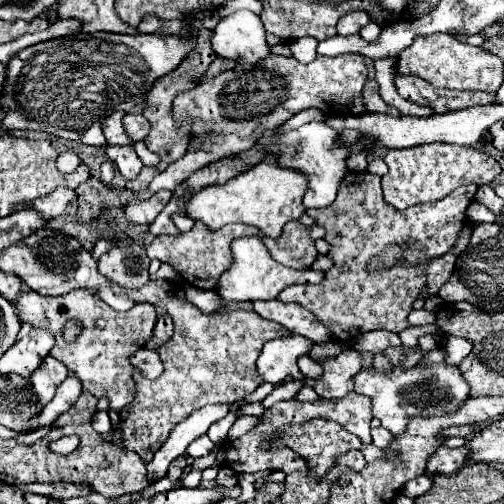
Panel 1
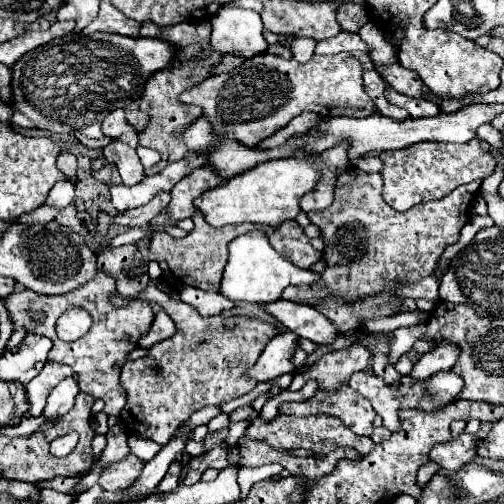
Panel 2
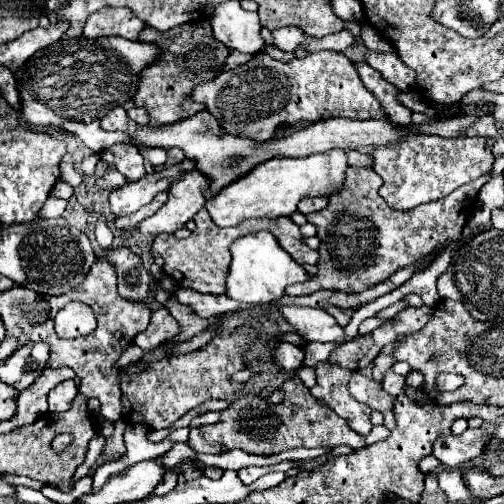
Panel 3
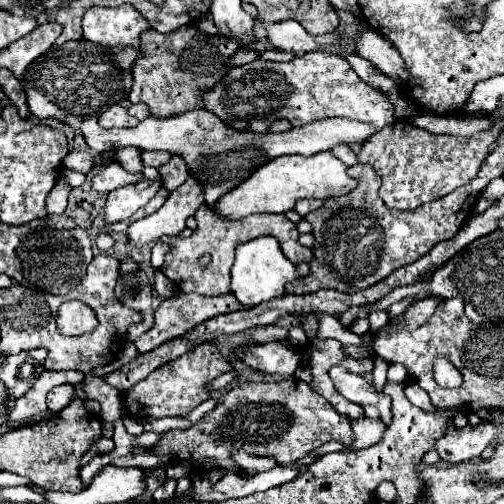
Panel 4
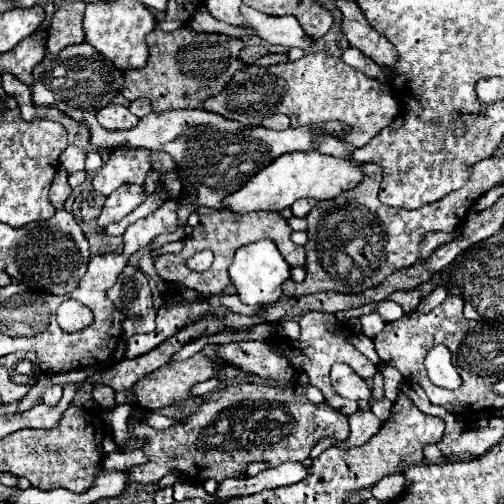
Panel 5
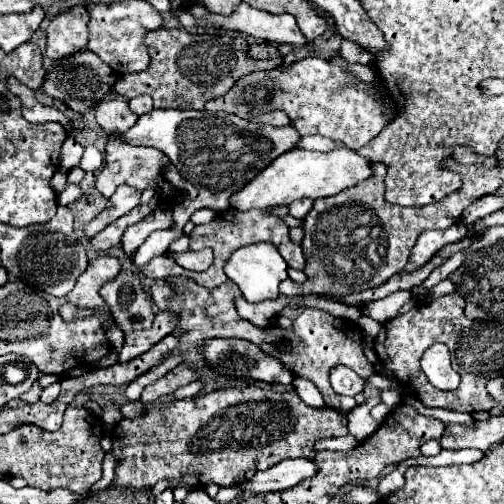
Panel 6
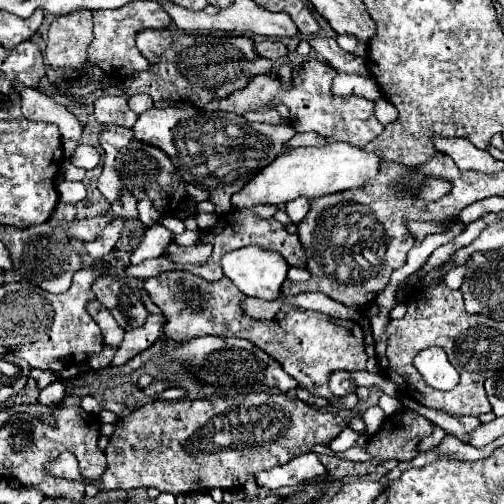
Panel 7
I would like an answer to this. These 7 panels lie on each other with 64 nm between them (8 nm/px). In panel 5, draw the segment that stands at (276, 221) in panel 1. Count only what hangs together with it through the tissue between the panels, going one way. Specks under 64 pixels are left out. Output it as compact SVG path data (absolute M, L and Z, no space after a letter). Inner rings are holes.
M290 152L274 162L270 162L264 170L254 174L240 190L224 198L224 206L236 214L246 214L254 210L274 210L280 212L290 208L300 198L314 198L314 200L328 200L336 198L338 194L352 190L364 178L360 170L360 162L312 152Z

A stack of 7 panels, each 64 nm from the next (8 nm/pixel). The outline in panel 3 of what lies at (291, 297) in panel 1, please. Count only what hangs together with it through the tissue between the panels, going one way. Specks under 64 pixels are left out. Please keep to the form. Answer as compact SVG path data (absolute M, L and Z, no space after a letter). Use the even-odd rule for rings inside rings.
M348 168L346 186L328 198L328 208L308 214L308 222L318 228L318 254L322 254L322 264L318 272L302 282L286 288L290 296L304 296L316 290L340 290L340 292L362 292L378 282L384 282L398 268L412 266L434 250L442 248L448 240L458 240L460 232L468 222L468 208L474 208L476 194L492 178L486 172L478 180L472 180L448 196L420 204L412 210L400 212L388 208L384 198L380 198L380 176L372 168ZM329 307L329 309L325 309L326 312L328 312L330 315L334 316L336 318L336 321L342 328L346 327L348 322L351 320L354 312L356 310L348 309L348 310L342 310L337 307Z

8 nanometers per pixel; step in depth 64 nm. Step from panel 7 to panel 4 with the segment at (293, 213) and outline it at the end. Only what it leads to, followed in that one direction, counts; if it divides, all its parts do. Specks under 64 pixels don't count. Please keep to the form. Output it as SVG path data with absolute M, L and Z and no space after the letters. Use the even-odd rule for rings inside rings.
M301 199L296 202L296 206L294 206L294 210L304 218L308 212L312 212L312 210L316 210L316 208L320 208L324 202L322 200L317 199Z

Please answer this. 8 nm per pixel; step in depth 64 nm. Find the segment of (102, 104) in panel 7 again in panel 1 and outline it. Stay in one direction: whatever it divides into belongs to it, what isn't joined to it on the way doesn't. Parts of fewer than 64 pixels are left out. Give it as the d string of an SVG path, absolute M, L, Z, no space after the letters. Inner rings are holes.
M114 112L106 116L102 120L102 130L104 130L104 136L108 138L108 144L130 144L132 146L132 140L122 126L122 116L124 112Z

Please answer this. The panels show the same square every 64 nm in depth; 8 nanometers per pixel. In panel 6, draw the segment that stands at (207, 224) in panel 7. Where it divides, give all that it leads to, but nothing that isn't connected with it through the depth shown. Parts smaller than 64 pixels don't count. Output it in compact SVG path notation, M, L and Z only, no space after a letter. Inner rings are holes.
M200 209L196 211L190 218L195 225L203 225L211 222L216 216L216 212L210 209Z

